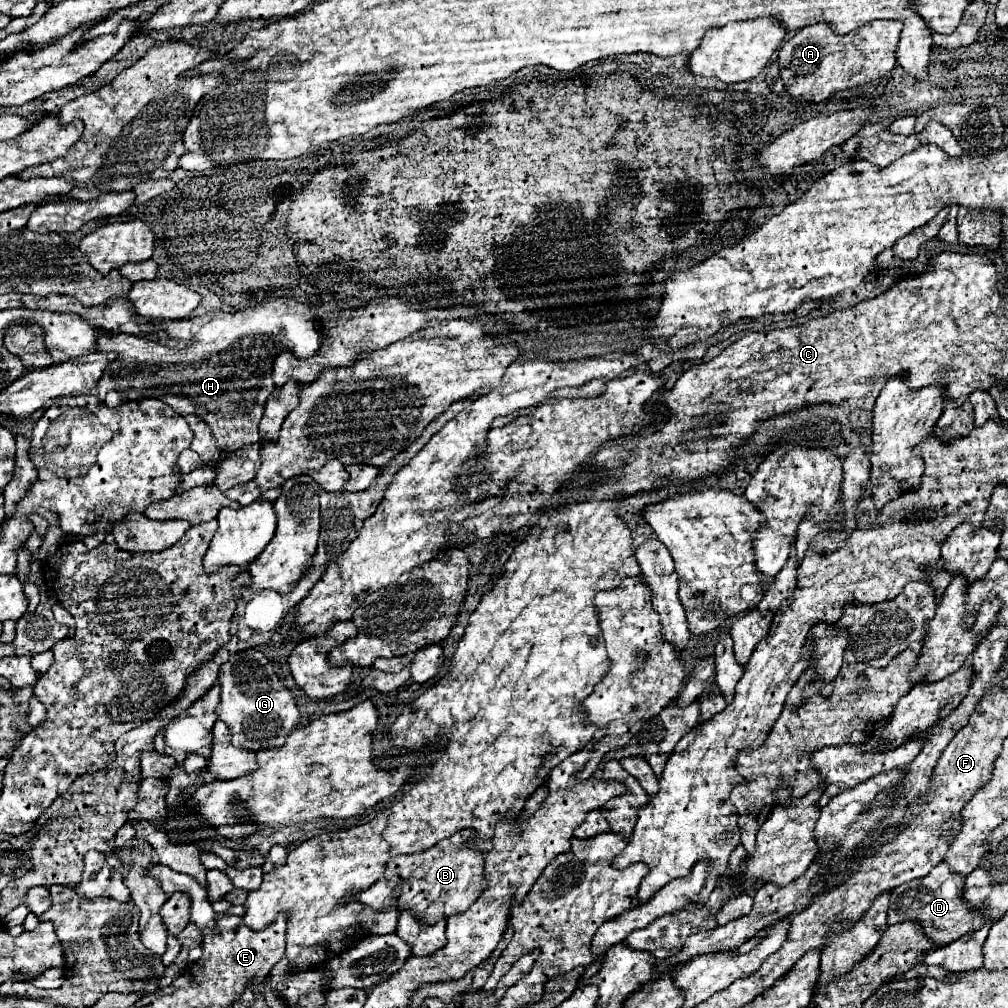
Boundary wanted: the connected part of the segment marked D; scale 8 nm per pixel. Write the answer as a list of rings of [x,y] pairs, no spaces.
[[[942,861],[924,879],[914,879],[896,887],[896,909],[888,909],[888,925],[902,921],[920,921],[924,925],[924,931],[928,931],[928,937],[938,945],[952,943],[970,931],[978,931],[986,923],[984,913],[976,911],[976,907],[968,907],[962,893],[964,877],[956,875],[948,863]]]

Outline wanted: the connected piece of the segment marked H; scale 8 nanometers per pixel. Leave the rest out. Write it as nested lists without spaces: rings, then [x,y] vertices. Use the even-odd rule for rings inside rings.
[[[284,297],[236,313],[216,311],[216,313],[204,313],[188,321],[162,321],[162,327],[174,339],[192,339],[192,347],[186,347],[184,351],[172,351],[162,343],[152,343],[146,337],[128,335],[128,333],[102,335],[98,339],[98,347],[96,347],[98,351],[116,351],[120,355],[116,363],[108,365],[108,371],[104,373],[104,391],[98,391],[98,397],[104,399],[104,395],[110,389],[116,389],[134,401],[156,397],[168,403],[180,415],[186,413],[200,415],[202,419],[208,419],[208,425],[212,427],[218,447],[222,451],[238,451],[244,445],[252,445],[260,441],[258,423],[264,413],[264,403],[270,397],[270,391],[266,391],[266,377],[270,377],[272,359],[276,351],[288,347],[296,351],[296,355],[302,359],[314,355],[316,347],[320,347],[320,331],[314,323],[314,307]]]

